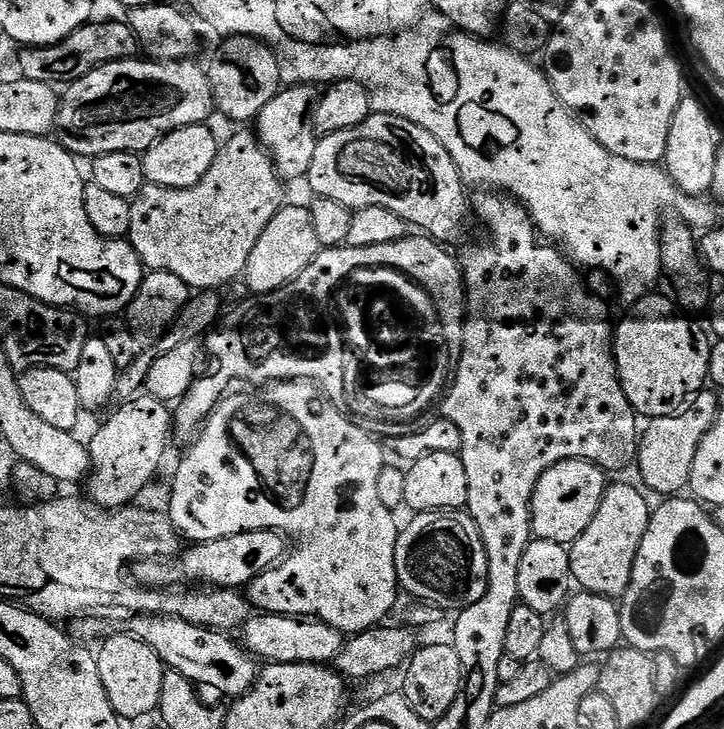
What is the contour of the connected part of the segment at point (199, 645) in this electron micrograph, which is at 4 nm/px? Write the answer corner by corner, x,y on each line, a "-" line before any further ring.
136,614
131,620
130,634
146,642
146,646
158,654
165,669
182,674
201,689
213,688
224,696
239,698
256,685
258,661
244,649
243,643
237,642
231,635
217,632
214,628
204,628
201,624
191,624
177,616

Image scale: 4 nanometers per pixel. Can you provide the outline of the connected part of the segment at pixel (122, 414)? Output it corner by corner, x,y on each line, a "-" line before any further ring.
147,394
129,399
87,441
88,456
92,460
86,477
87,499
99,508
127,508
144,486
151,482
168,452
168,434
171,435
173,413
165,401

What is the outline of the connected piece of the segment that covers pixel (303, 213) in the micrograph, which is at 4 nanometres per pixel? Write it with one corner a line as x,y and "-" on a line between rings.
285,206
278,214
274,214
274,218
270,218
270,226
262,230
262,238
258,238
250,253
242,279
248,284
253,297
265,296
267,292
278,290
298,278
298,274
302,274
302,270
306,270
310,262
314,262
320,250
308,208

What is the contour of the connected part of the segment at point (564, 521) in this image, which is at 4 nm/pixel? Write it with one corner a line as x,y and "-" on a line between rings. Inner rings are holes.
563,460
542,478
538,478
538,486
534,486
532,495
532,535
535,539
546,542
558,542
570,546
590,526
591,519
602,504
604,491
610,483
603,467
590,460

